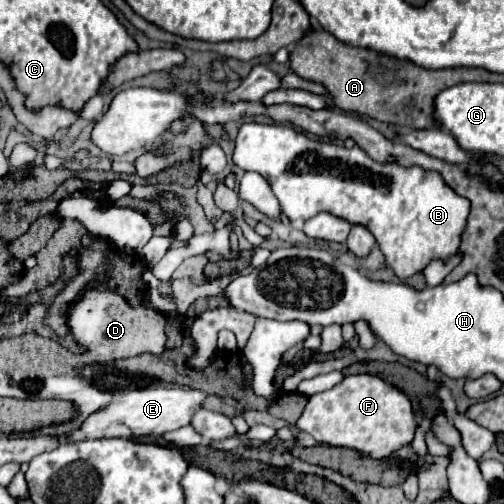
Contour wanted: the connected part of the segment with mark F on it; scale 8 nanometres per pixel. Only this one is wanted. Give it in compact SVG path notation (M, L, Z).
M372 374L346 376L334 388L314 394L298 420L298 430L312 434L320 444L352 448L376 460L384 460L408 446L414 438L414 428L416 420L410 400Z

